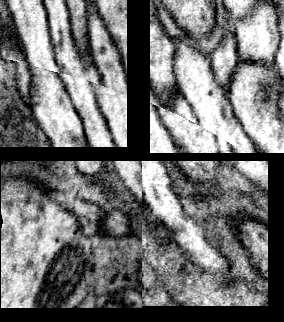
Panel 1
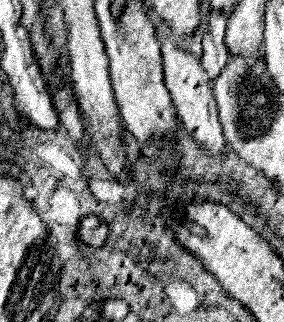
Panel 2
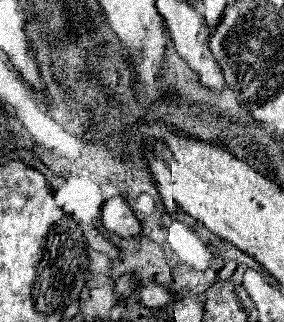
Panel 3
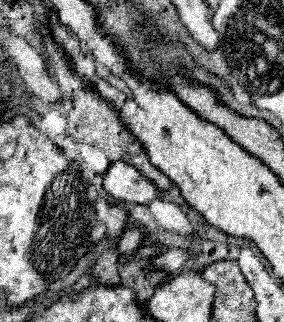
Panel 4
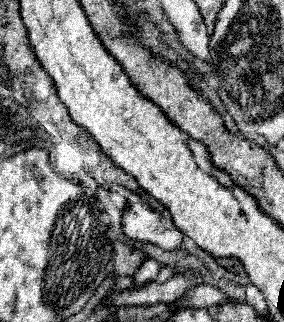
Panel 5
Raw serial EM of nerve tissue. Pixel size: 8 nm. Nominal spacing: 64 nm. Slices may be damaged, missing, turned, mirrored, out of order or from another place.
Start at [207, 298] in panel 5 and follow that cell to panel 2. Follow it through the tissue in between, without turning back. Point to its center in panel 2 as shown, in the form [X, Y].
[113, 311]

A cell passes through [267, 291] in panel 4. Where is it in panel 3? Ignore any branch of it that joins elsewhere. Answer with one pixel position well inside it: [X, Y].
[276, 316]

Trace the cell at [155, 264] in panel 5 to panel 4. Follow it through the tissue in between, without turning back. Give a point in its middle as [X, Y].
[130, 242]

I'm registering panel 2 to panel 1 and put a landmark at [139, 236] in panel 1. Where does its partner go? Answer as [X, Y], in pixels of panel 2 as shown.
[105, 247]

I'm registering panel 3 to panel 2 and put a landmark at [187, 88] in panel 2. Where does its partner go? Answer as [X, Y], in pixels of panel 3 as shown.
[193, 51]

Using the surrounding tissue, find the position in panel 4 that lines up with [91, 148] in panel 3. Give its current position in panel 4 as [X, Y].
[94, 111]

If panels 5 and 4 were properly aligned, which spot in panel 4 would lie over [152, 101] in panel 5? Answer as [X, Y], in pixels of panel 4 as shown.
[159, 79]

